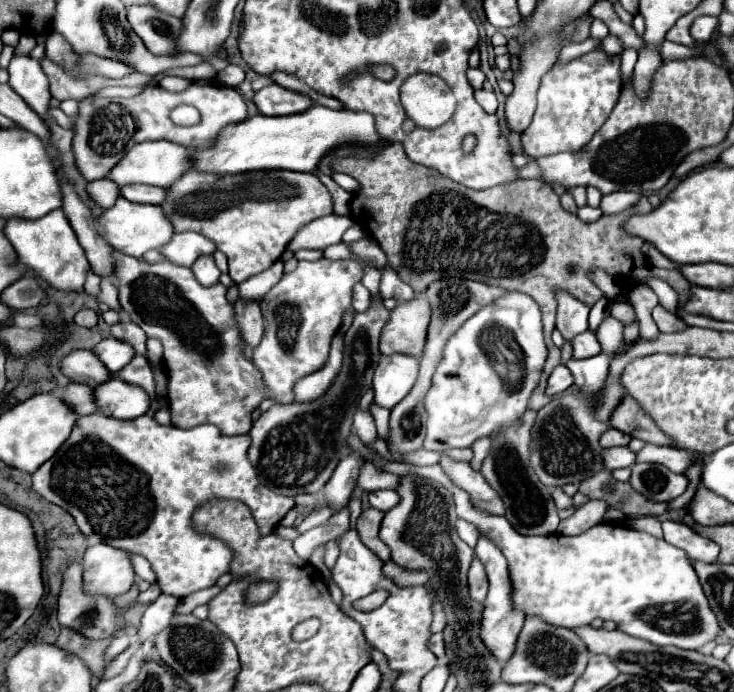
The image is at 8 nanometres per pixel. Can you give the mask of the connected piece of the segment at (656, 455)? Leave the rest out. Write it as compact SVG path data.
M647 444L641 452L637 452L637 462L659 462L679 474L685 472L699 458L701 456L697 456L695 452L691 454L687 450L679 450L671 446L655 446L655 444Z

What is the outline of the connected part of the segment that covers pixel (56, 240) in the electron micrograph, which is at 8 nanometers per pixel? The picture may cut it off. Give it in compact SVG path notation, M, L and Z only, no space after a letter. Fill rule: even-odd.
M61 210L49 212L45 218L37 220L7 220L3 232L19 260L31 270L35 270L41 280L47 280L53 288L59 290L83 288L89 262L85 258L85 250L79 246L73 228L69 228L69 220L65 220L65 214Z

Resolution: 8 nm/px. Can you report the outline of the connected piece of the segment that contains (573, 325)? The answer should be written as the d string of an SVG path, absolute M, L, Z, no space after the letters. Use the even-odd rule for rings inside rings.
M555 288L555 300L557 300L557 320L555 328L563 334L565 340L571 340L573 336L585 332L587 326L587 316L589 316L589 306L571 296L567 290Z

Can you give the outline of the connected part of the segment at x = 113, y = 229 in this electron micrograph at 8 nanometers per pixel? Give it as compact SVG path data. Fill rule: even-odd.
M119 198L113 208L109 208L99 220L99 230L105 234L105 240L123 254L141 258L147 250L161 250L175 234L171 220L165 216L161 206L153 204L135 204L125 198Z

